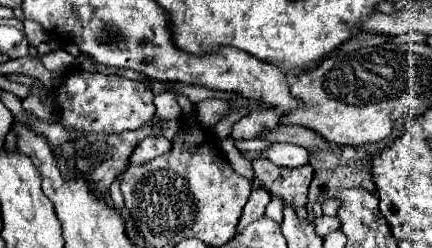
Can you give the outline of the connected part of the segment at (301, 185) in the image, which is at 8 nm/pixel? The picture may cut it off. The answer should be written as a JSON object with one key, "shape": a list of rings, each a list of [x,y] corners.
{"shape":[[[256,158],[252,166],[262,186],[272,196],[284,200],[286,206],[292,206],[300,220],[306,220],[306,194],[314,170],[308,164],[300,168],[280,168],[268,158]]]}

